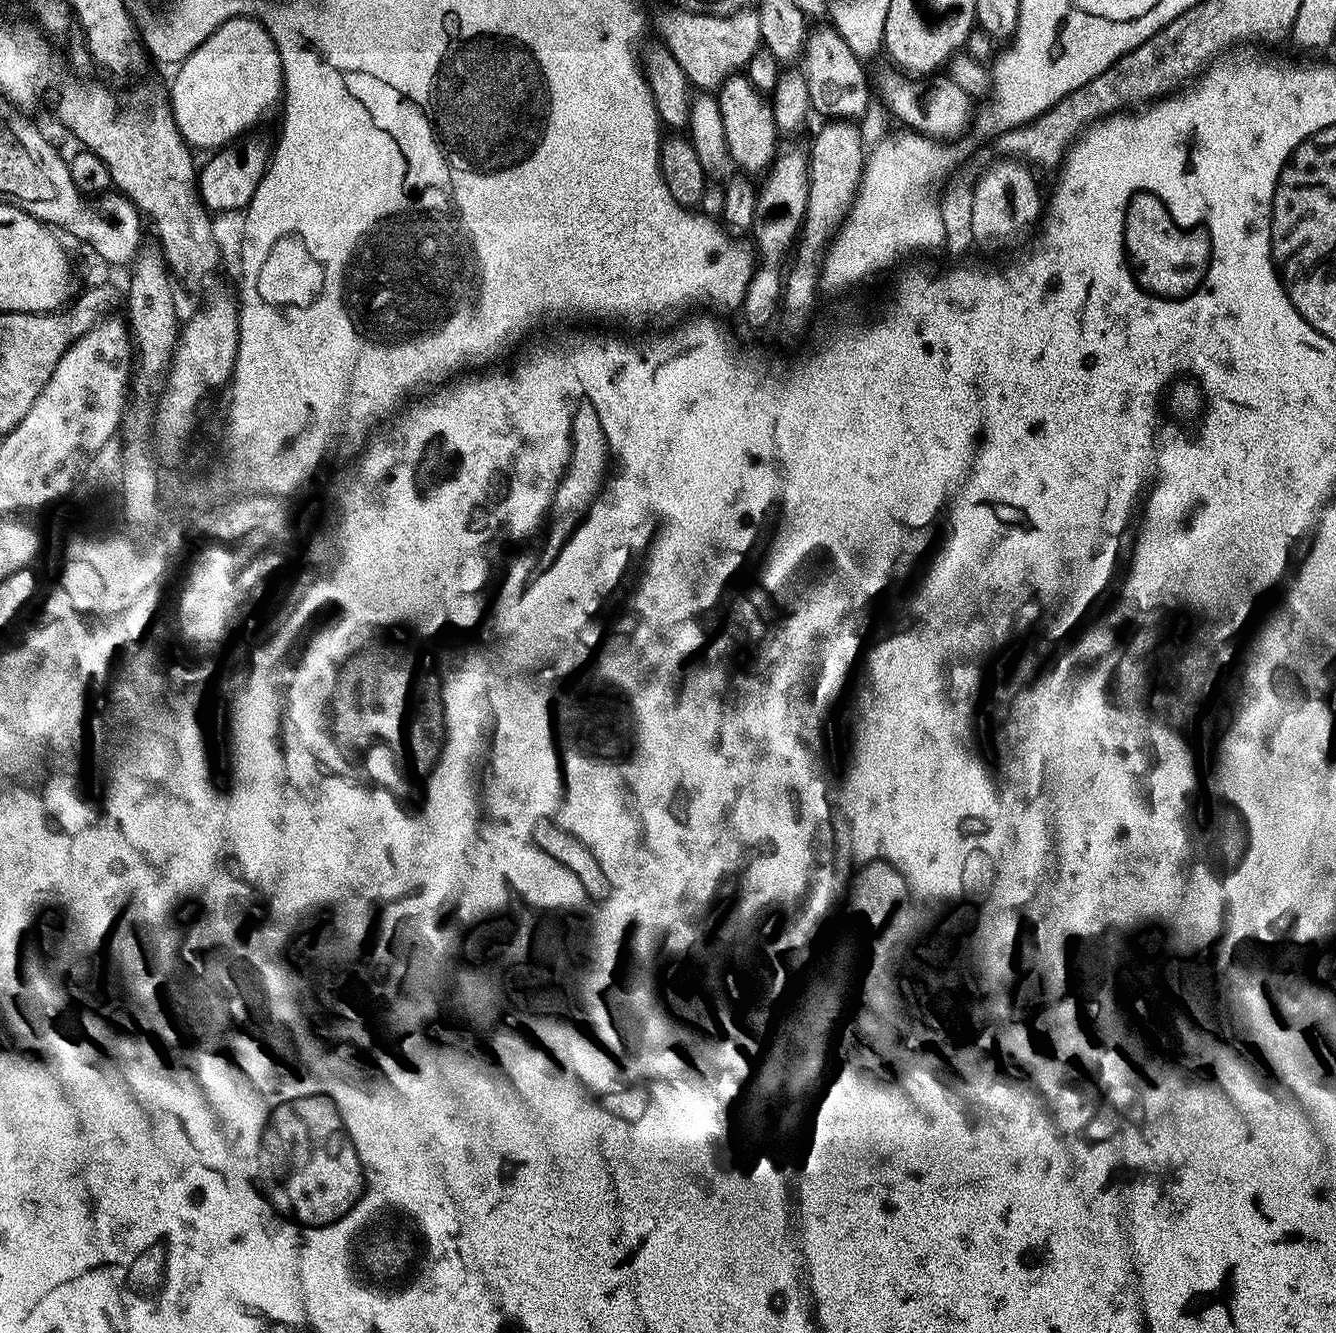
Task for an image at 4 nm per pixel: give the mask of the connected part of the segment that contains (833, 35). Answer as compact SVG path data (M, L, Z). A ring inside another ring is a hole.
M825 26L825 28L814 27L807 33L807 40L804 43L802 55L802 69L809 87L809 102L813 113L821 112L824 118L835 120L859 121L859 116L864 116L868 112L868 92L870 96L870 76L864 73L865 61L856 57L854 50L846 46L842 34L838 34L835 28Z

